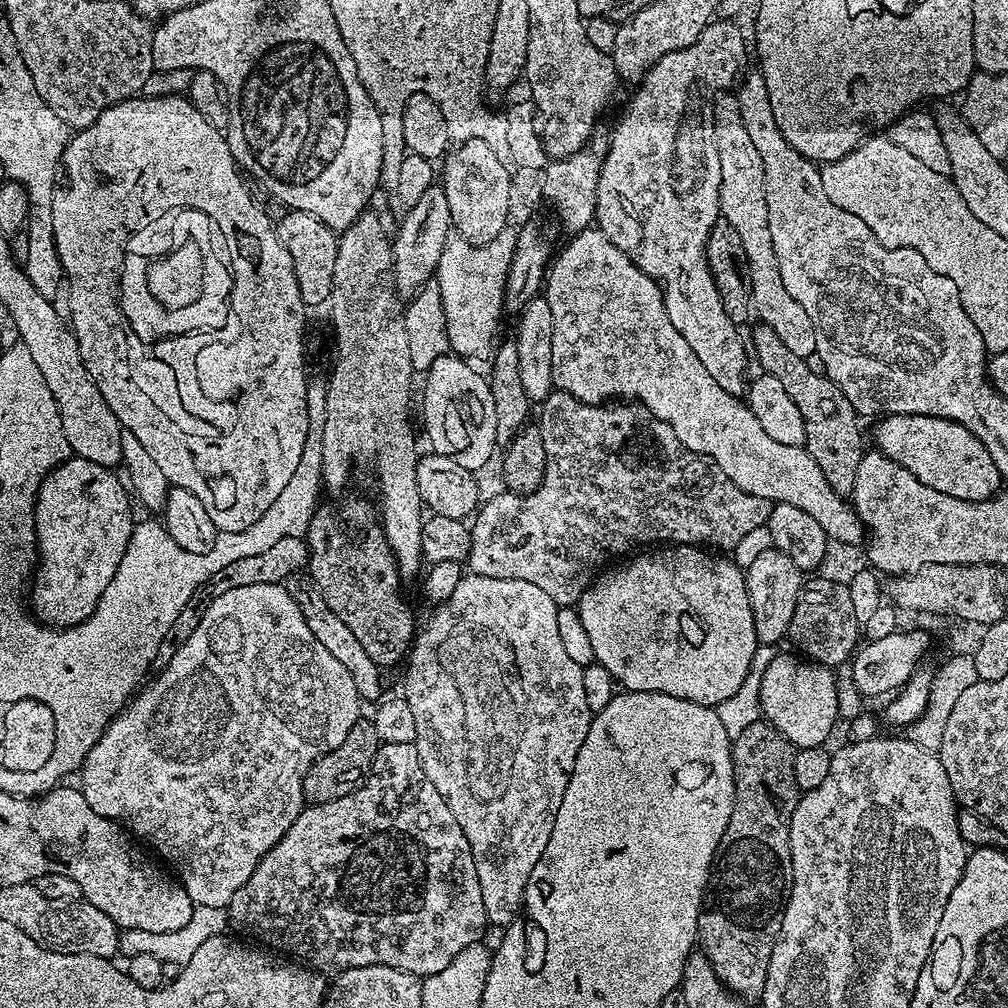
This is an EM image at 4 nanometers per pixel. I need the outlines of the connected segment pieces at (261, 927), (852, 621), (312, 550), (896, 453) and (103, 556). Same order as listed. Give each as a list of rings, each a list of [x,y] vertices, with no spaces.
[[[415,743],[381,744],[368,777],[359,788],[334,802],[305,807],[298,814],[294,826],[290,826],[283,838],[261,858],[254,874],[250,874],[246,886],[234,894],[226,911],[231,927],[236,927],[241,937],[249,936],[244,938],[273,953],[285,952],[288,955],[285,957],[328,974],[341,973],[358,966],[390,966],[421,978],[433,976],[438,974],[438,970],[446,970],[446,966],[450,966],[450,962],[454,962],[454,958],[458,958],[466,946],[481,943],[488,924],[486,906],[482,906],[482,886],[478,886],[478,870],[474,870],[474,854],[470,854],[470,842],[466,842],[466,834],[462,834],[458,818],[454,818],[450,806],[446,806],[446,798],[442,798],[442,794],[434,790],[434,782],[426,778],[426,770],[422,770]]]
[[[812,580],[803,585],[798,594],[798,606],[794,606],[794,618],[790,618],[787,639],[801,657],[824,664],[836,670],[839,664],[852,660],[862,640],[862,622],[854,614],[848,584],[836,580]]]
[[[348,500],[341,508],[317,507],[314,518],[308,527],[308,563],[307,575],[311,576],[314,586],[318,586],[318,594],[326,598],[326,606],[350,626],[354,638],[362,642],[362,650],[374,658],[374,662],[382,670],[392,668],[407,657],[413,639],[418,631],[418,620],[412,617],[412,608],[400,597],[396,587],[402,583],[402,577],[396,570],[396,559],[384,536],[384,530],[378,523],[378,512],[364,500]]]
[[[926,414],[885,416],[877,424],[880,425],[876,428],[875,447],[898,462],[898,466],[906,466],[918,482],[926,482],[926,486],[934,486],[934,490],[950,494],[950,498],[963,500],[988,500],[1001,491],[998,466],[994,466],[986,446],[966,426]]]
[[[73,455],[50,472],[38,490],[38,563],[30,584],[30,608],[45,626],[59,630],[88,620],[126,554],[134,527],[133,501],[125,481],[116,474],[98,462]]]

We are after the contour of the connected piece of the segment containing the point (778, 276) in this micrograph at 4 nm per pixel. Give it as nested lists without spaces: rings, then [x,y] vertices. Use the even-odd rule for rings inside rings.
[[[720,94],[713,99],[710,105],[710,119],[712,122],[712,138],[716,142],[718,150],[718,162],[720,163],[720,214],[734,230],[738,230],[738,239],[742,242],[742,250],[746,250],[746,262],[748,263],[748,285],[752,287],[752,306],[759,323],[770,326],[778,338],[794,354],[807,357],[816,352],[816,335],[814,334],[814,322],[790,293],[782,282],[782,274],[778,270],[778,258],[774,258],[774,242],[770,242],[770,226],[768,225],[768,211],[766,210],[766,190],[764,189],[764,167],[762,157],[754,147],[750,134],[746,134],[746,126],[742,126],[742,114],[738,110],[738,102],[735,95]]]

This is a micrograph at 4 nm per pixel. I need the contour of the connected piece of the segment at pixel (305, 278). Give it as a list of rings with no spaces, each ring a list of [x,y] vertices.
[[[291,210],[283,214],[285,216],[281,220],[275,221],[276,233],[290,254],[290,262],[294,262],[294,274],[298,278],[298,290],[302,290],[302,302],[309,309],[319,304],[327,305],[334,290],[334,262],[338,258],[340,245],[337,233],[326,226],[326,222],[314,218],[314,214]]]

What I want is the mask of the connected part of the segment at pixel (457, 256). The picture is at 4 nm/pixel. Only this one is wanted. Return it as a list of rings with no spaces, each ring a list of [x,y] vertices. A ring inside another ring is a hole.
[[[509,226],[485,244],[471,244],[466,242],[466,238],[452,234],[442,250],[442,258],[438,258],[434,283],[442,294],[442,310],[446,310],[448,346],[455,355],[469,362],[488,362],[496,355],[501,335],[500,316],[505,315],[504,291],[516,249],[516,234],[517,229]]]

